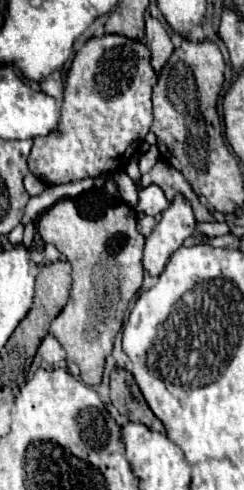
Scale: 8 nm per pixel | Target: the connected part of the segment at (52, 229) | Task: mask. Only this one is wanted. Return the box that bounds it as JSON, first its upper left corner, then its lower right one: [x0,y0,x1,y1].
[36,198,146,386]

